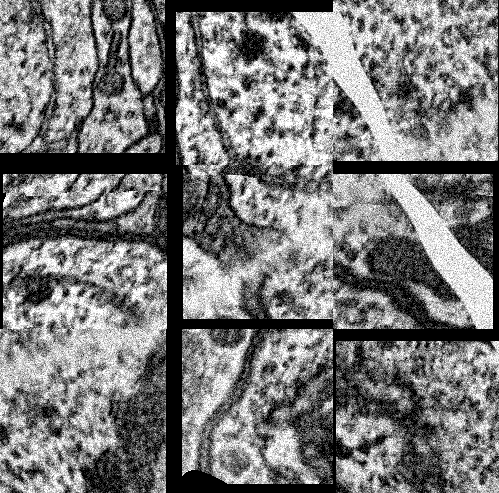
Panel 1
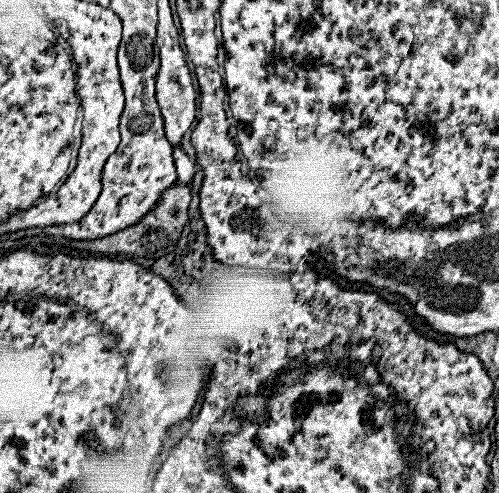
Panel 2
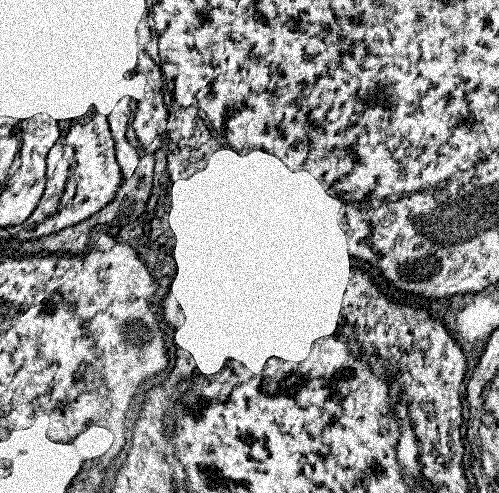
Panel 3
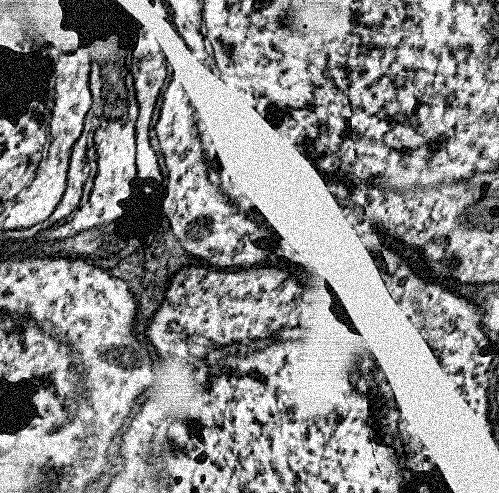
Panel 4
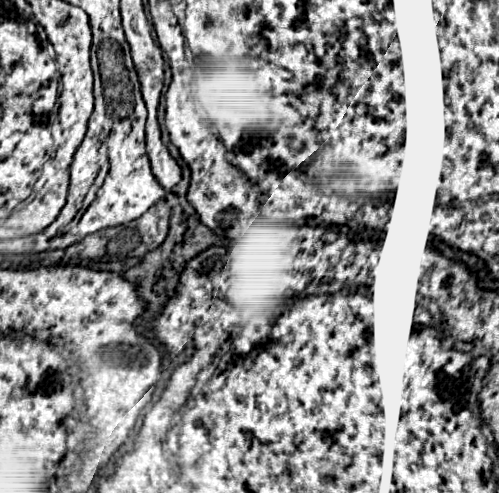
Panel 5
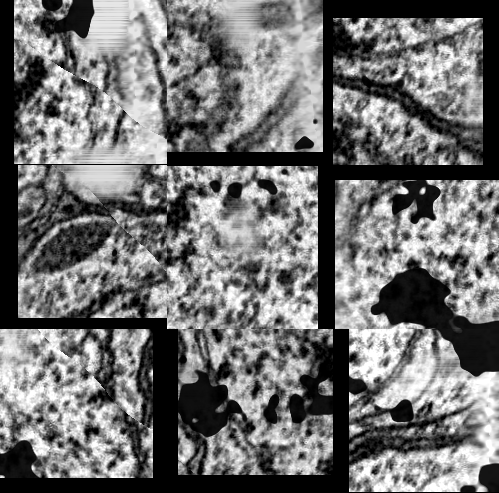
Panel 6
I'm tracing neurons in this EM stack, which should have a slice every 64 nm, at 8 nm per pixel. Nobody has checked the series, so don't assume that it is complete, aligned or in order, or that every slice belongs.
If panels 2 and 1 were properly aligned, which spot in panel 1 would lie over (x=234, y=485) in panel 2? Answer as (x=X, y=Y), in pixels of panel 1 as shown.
(x=277, y=460)

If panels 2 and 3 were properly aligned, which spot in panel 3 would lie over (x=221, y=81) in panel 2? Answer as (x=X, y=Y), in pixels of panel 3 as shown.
(x=160, y=70)

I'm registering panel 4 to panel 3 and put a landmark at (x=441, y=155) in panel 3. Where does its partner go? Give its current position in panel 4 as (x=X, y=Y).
(x=472, y=149)

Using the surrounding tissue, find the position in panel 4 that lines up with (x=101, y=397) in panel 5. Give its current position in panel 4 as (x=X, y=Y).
(x=86, y=394)

